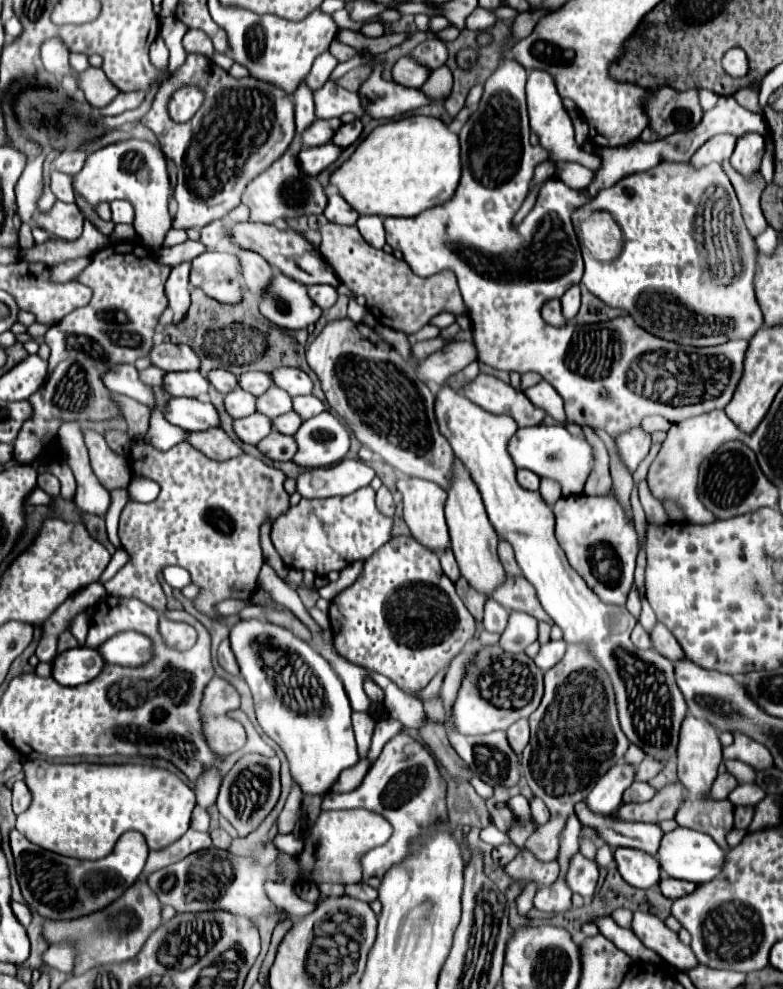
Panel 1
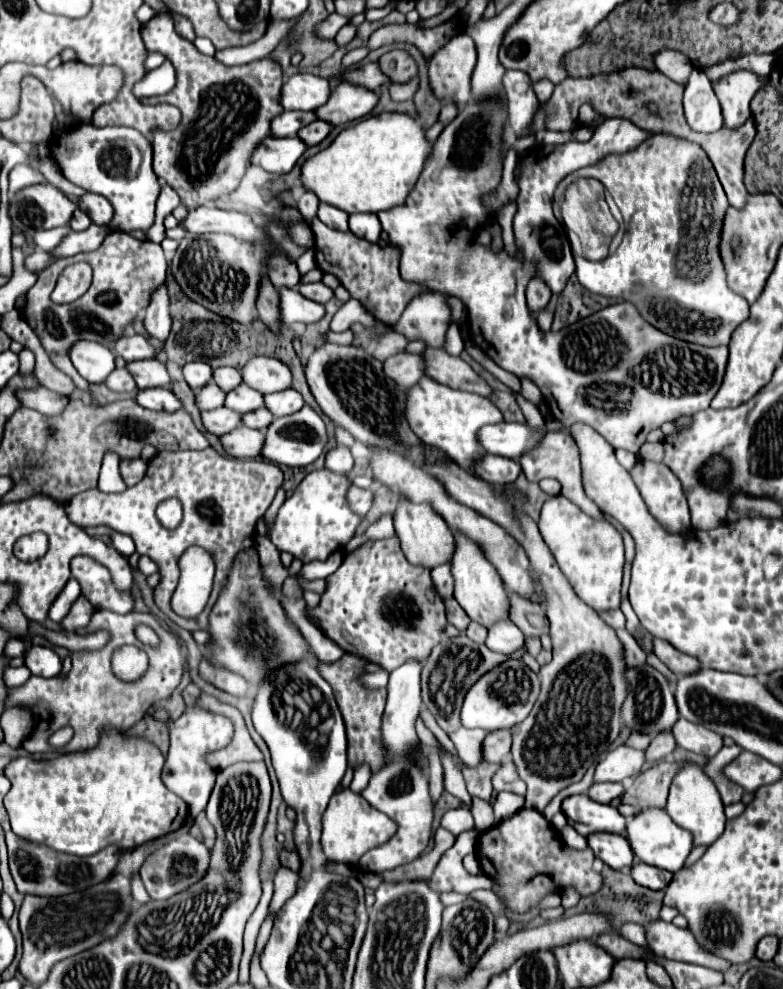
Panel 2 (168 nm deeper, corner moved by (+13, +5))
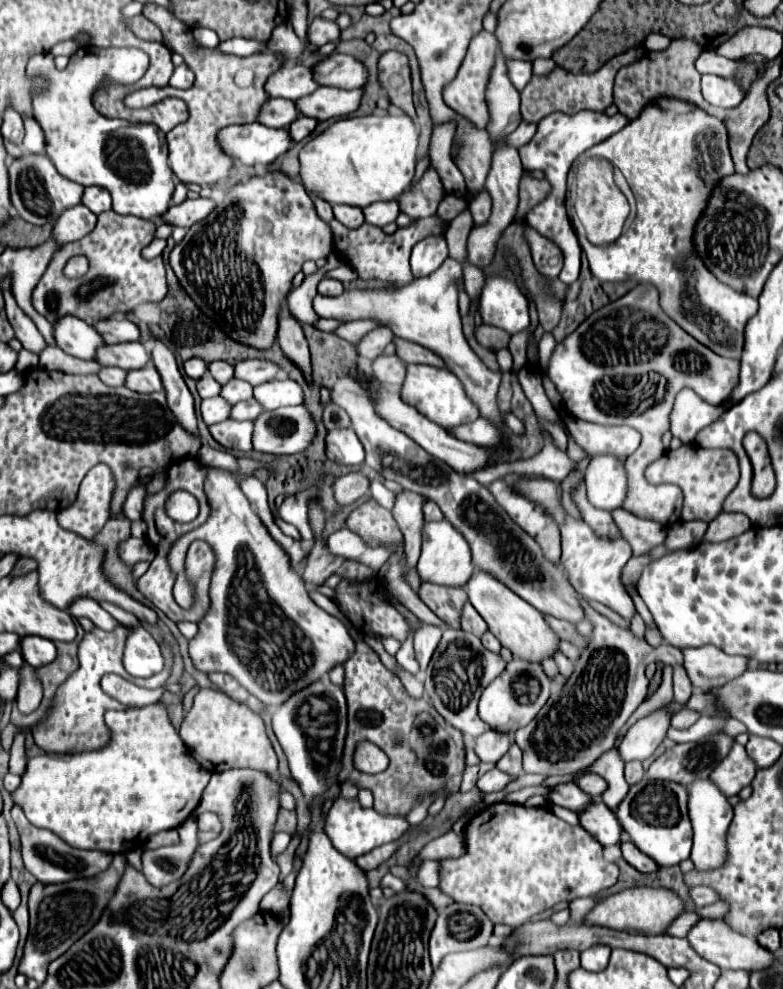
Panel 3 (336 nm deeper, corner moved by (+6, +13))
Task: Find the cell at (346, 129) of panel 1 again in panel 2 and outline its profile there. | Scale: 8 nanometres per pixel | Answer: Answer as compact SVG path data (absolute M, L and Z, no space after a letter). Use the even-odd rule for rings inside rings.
M314 120L314 122L308 124L306 128L300 128L298 138L300 138L306 146L314 146L314 144L322 142L322 140L328 136L330 128L332 128L332 126L330 126L328 122L324 122L324 120Z

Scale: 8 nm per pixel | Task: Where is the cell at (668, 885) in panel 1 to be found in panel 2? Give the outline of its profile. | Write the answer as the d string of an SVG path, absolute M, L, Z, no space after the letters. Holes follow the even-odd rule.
M644 862L634 864L632 870L630 870L630 874L632 874L632 878L634 878L636 884L640 884L644 888L650 888L650 890L664 890L668 886L668 882L672 880L670 872L654 868L654 866L648 866Z

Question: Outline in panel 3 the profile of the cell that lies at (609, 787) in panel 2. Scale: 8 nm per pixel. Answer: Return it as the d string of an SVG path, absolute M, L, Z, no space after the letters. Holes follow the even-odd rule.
M585 774L577 786L583 788L583 792L587 792L591 798L601 798L601 794L607 790L607 782L599 774Z

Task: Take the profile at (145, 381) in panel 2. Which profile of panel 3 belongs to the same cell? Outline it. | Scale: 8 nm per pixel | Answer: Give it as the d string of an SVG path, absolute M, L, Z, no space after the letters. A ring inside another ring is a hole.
M141 342L115 344L107 348L99 348L97 362L103 366L119 366L125 370L139 370L151 362L151 354L145 350Z

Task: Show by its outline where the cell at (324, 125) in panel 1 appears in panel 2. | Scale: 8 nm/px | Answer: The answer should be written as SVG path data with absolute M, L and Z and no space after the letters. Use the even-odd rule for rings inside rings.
M282 112L272 120L272 136L276 138L286 138L286 136L296 136L298 130L306 124L316 120L314 112Z

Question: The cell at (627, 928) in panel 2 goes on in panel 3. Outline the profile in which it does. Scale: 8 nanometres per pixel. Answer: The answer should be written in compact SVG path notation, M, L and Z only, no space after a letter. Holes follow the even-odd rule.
M689 912L689 914L681 914L679 918L675 918L675 920L667 926L665 934L683 938L683 936L687 936L687 932L689 932L689 928L695 924L695 920L699 920L699 916L693 914L693 912Z

